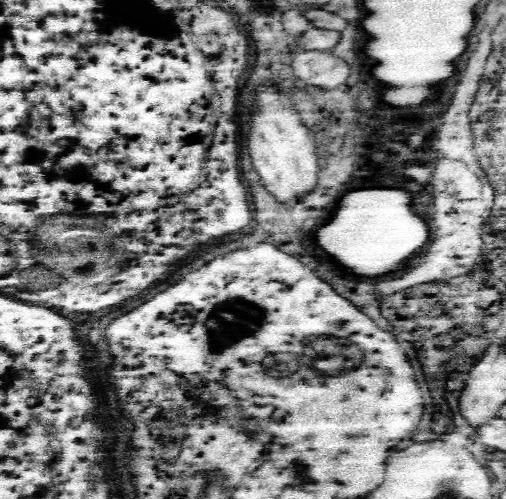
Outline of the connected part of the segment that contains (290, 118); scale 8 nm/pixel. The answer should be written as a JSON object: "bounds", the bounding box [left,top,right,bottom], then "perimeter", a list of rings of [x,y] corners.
{"bounds":[249,83,319,203],"perimeter":[[[265,83],[265,87],[259,91],[257,97],[255,113],[251,117],[249,153],[263,187],[279,203],[301,199],[315,189],[319,169],[317,169],[313,133],[307,131],[307,127],[303,127],[297,111],[291,107],[287,97],[281,95],[281,91],[271,83]]]}

